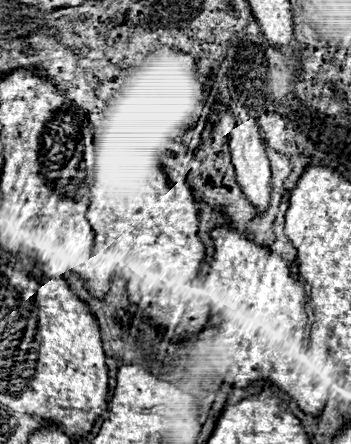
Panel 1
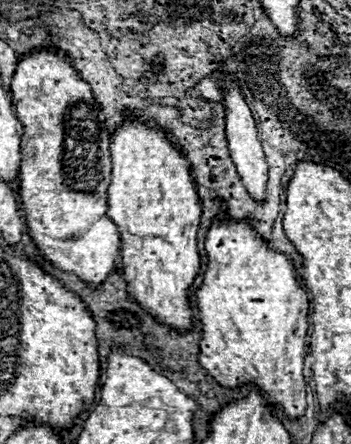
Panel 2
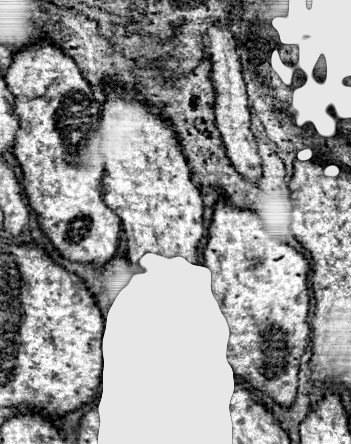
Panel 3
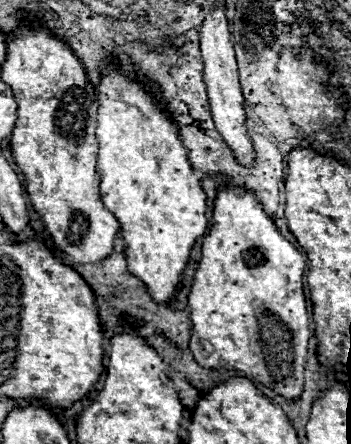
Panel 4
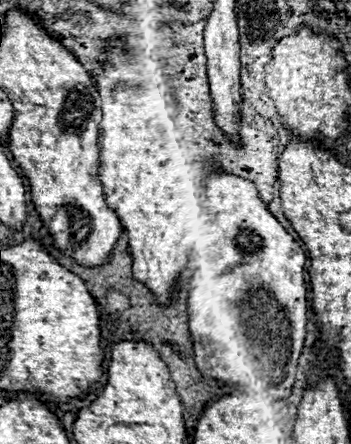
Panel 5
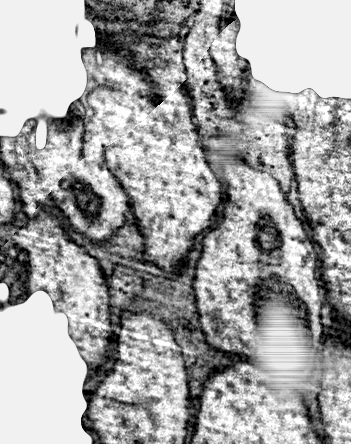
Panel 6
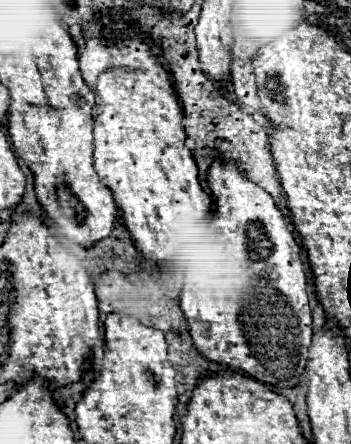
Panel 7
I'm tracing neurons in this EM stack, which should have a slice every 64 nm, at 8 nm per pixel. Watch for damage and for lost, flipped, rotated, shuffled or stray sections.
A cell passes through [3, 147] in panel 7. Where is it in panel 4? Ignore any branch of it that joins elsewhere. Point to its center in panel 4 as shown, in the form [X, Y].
[8, 186]

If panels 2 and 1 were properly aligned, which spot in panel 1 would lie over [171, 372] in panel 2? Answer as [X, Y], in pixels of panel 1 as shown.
[176, 374]

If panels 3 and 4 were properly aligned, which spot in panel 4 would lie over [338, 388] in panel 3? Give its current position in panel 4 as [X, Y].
[344, 388]

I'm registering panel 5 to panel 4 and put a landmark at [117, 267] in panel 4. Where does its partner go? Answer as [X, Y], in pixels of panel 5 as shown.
[120, 274]

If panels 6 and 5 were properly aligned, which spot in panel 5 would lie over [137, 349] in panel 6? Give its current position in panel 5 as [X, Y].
[129, 371]

